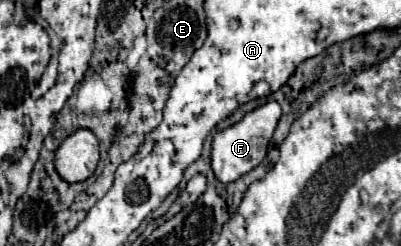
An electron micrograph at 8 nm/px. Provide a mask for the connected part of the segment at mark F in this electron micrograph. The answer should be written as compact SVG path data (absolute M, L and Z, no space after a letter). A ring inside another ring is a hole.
M266 102L250 112L244 114L244 118L240 122L236 122L234 126L220 130L214 134L212 140L212 170L216 174L216 178L224 184L238 180L242 174L254 170L264 158L266 158L266 148L268 142L272 138L272 132L278 124L282 116L282 108L278 102Z

